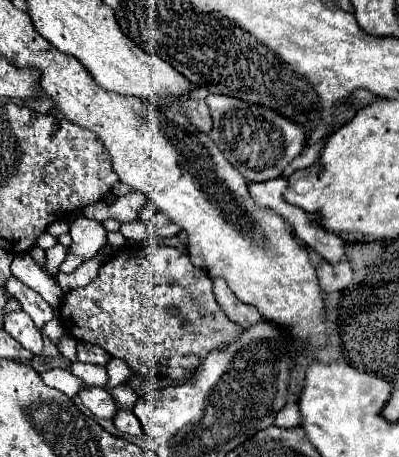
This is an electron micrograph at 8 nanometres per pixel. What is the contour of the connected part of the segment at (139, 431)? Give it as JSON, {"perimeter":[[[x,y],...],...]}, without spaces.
{"perimeter":[[[119,410],[113,418],[113,424],[119,432],[129,434],[129,436],[143,436],[143,428],[141,422],[137,420],[137,416],[131,410]]]}

